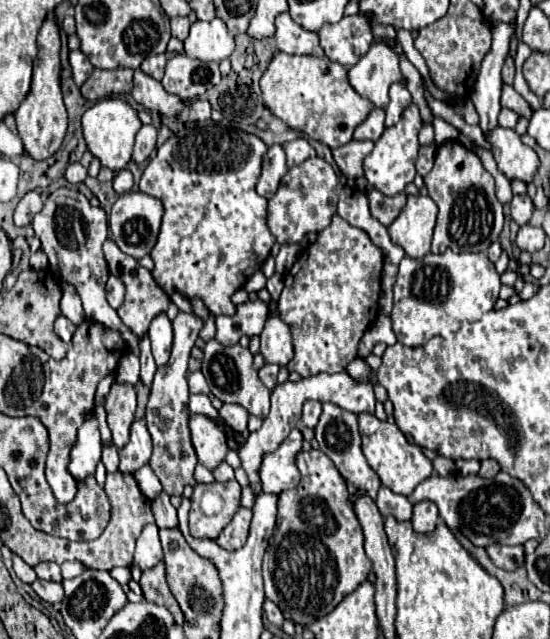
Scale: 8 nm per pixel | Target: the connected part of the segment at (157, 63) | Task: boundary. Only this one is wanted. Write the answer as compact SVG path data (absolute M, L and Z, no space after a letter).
M151 55L141 63L141 71L151 75L153 79L161 81L163 79L163 71L165 71L165 55Z

